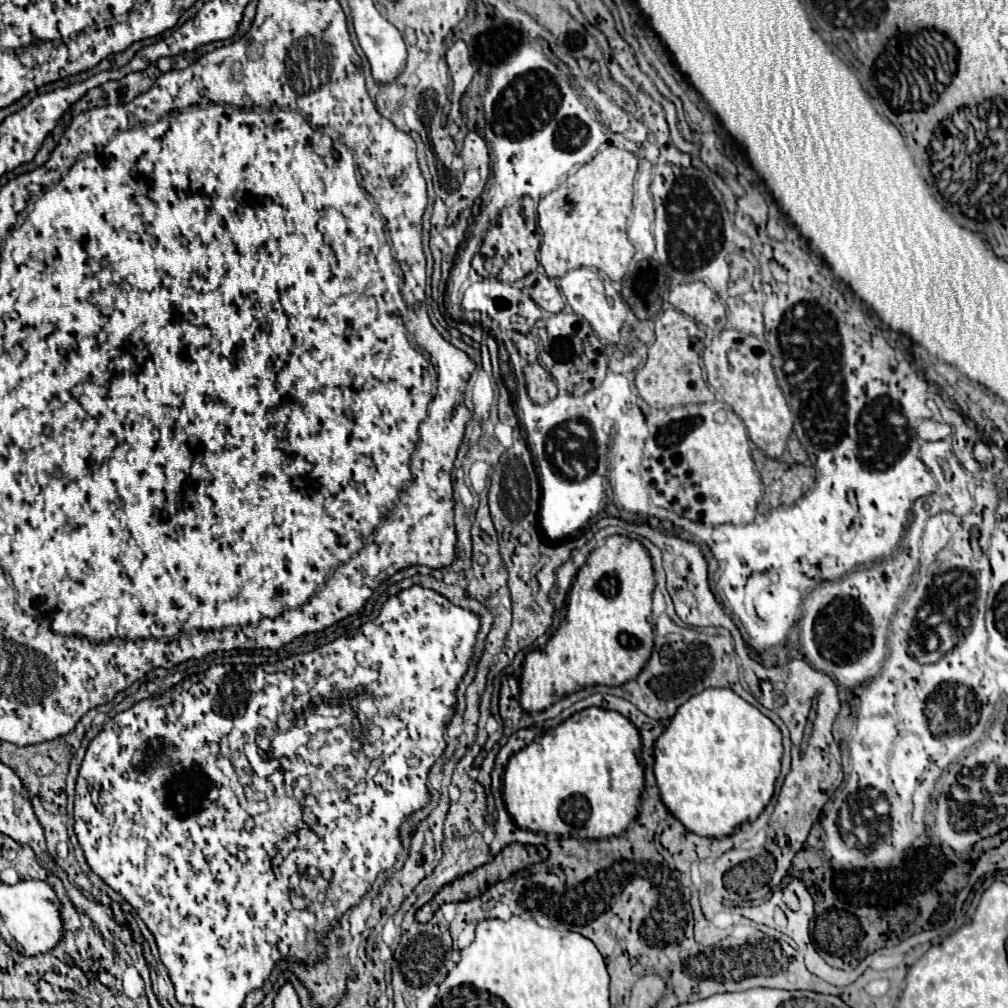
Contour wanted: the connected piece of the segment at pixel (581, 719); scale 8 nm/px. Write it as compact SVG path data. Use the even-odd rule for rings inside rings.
M599 707L583 709L559 723L557 735L545 733L509 759L503 775L503 801L507 813L521 829L529 831L577 839L605 839L621 835L637 817L643 791L643 769L635 749L641 749L641 737L627 717Z

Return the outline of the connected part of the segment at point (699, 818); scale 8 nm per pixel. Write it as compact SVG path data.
M705 689L697 695L693 695L687 703L683 703L677 713L671 717L669 727L661 733L661 737L655 741L655 765L653 765L653 773L657 779L657 787L661 793L661 801L665 803L665 807L685 825L687 831L703 835L703 837L725 837L731 835L731 831L745 823L745 821L755 821L759 817L759 813L765 809L765 805L769 803L769 799L773 797L773 783L779 775L779 763L781 763L781 755L783 755L783 745L781 745L781 731L777 729L777 725L765 717L757 707L753 707L751 703L747 703L745 699L741 699L737 693L733 693L731 689Z

